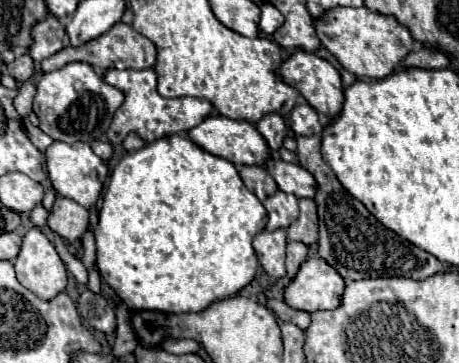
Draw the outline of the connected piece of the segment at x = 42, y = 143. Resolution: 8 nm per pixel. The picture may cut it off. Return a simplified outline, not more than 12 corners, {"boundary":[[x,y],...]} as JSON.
{"boundary":[[23,119],[25,133],[41,151],[53,143],[29,119]]}

